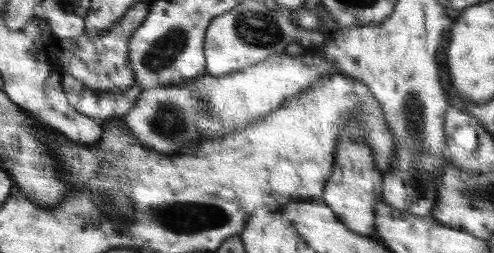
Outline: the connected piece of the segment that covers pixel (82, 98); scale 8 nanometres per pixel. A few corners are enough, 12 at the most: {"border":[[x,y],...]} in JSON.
{"border":[[65,73],[75,108],[99,121],[122,117],[143,91],[98,90]]}

